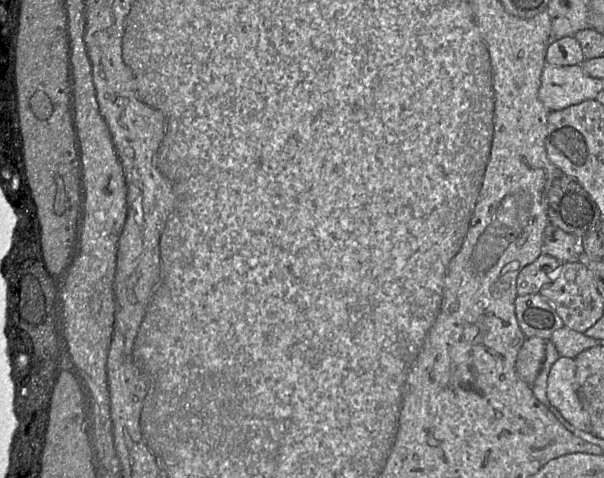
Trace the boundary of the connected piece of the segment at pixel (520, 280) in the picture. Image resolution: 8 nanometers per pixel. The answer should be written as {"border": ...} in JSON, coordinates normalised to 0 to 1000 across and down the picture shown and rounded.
{"border":[[[896,531],[882,550],[868,559],[856,579],[858,617],[887,615],[909,596],[929,559],[916,536]]]}

